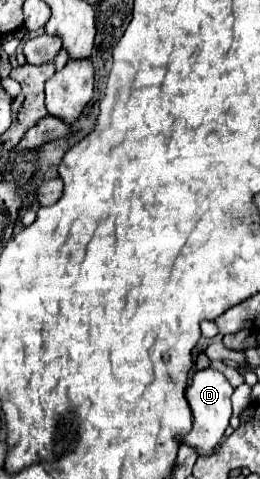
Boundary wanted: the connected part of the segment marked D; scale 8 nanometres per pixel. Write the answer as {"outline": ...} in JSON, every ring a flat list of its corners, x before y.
{"outline":[[211,367,197,371,193,375,191,383,185,389,185,397,193,411,193,427,185,437,181,437,183,445,193,447,201,457,209,457,215,451,231,419,231,393,233,393,233,387,229,385,229,381]]}

